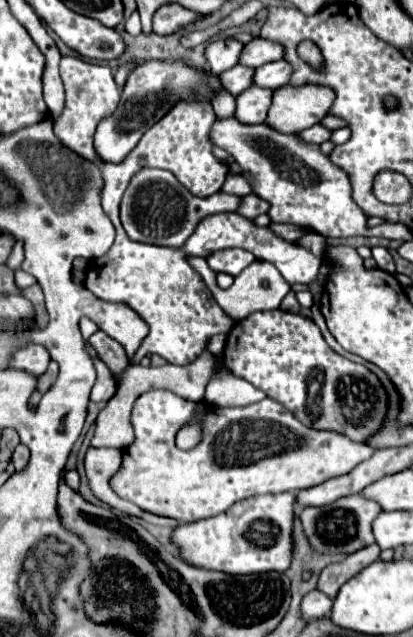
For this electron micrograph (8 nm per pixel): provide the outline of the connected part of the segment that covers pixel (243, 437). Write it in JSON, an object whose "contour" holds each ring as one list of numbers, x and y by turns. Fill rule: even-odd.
{"contour":[[154,389,136,399,136,405,132,411,136,441,128,449,124,449,122,467,110,481,112,489,122,499,136,503,150,513,174,517,180,523,192,523,192,521,220,515,222,511,232,507,236,501,248,499,252,495,302,491,318,483,324,483,332,477,346,475,358,463,370,459,370,455,376,451,374,447,368,447,364,443,354,443,336,431,318,431,318,429,304,427,284,405,268,397,248,407,206,409,202,419,202,431,204,431,202,441,194,449,182,451,176,447,174,437,180,431,180,427,186,425,194,415,196,415,196,403,182,399,172,391]]}

